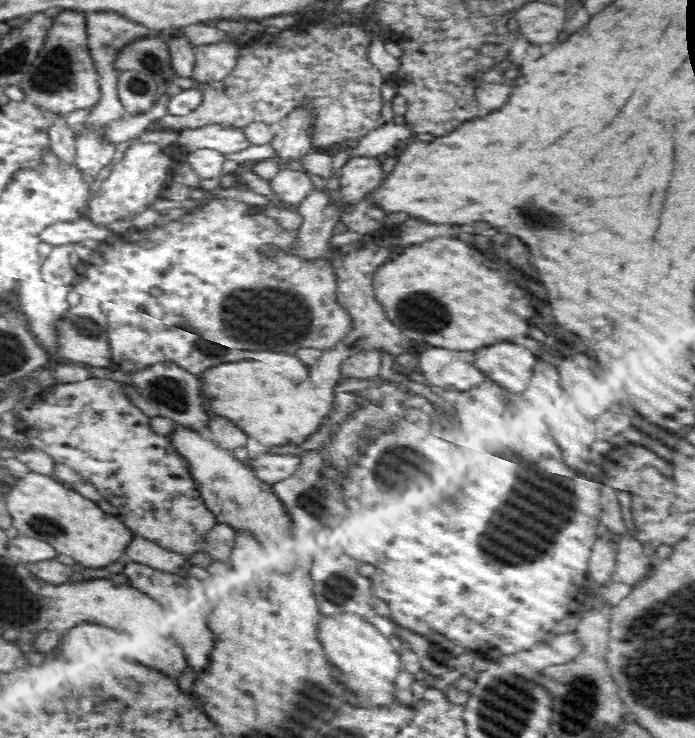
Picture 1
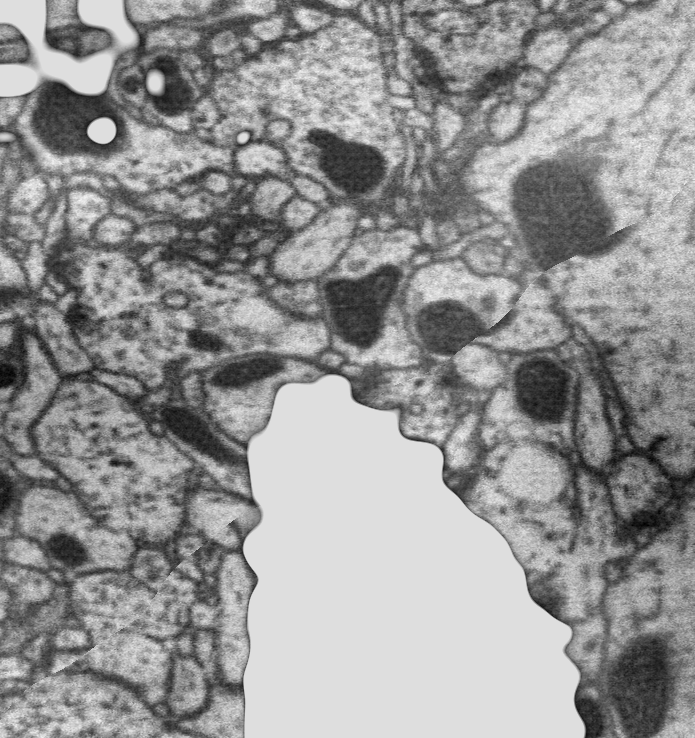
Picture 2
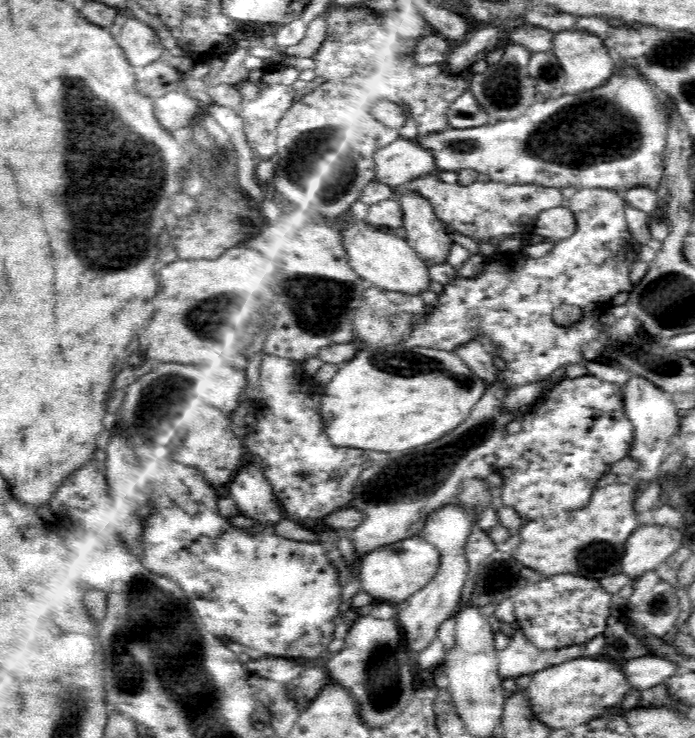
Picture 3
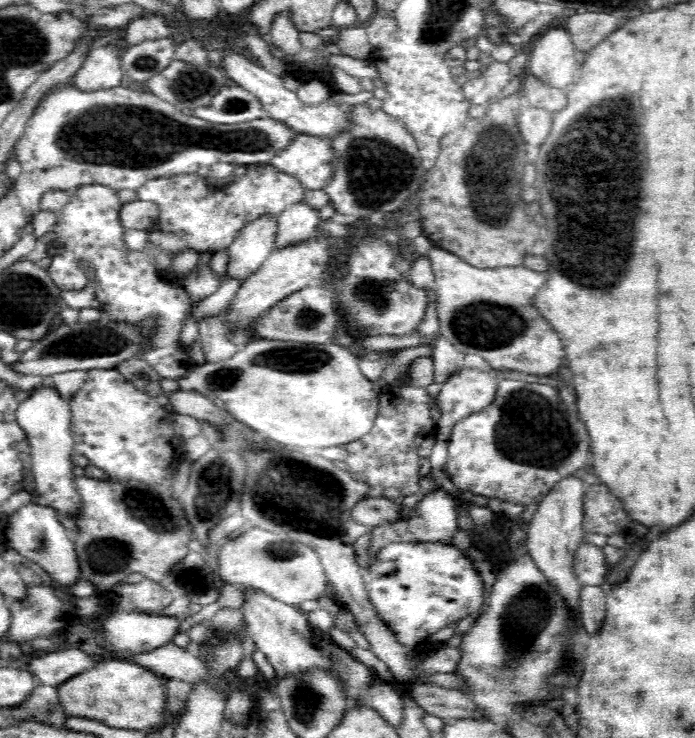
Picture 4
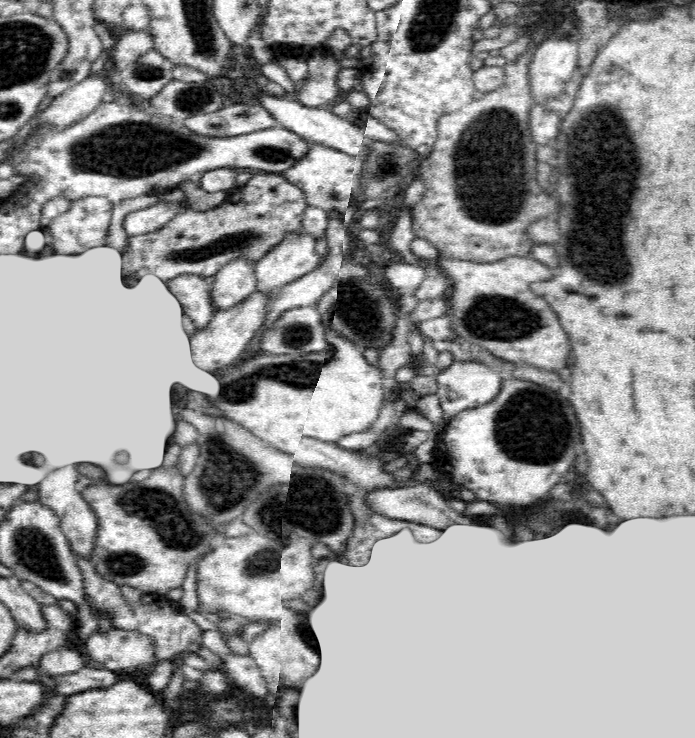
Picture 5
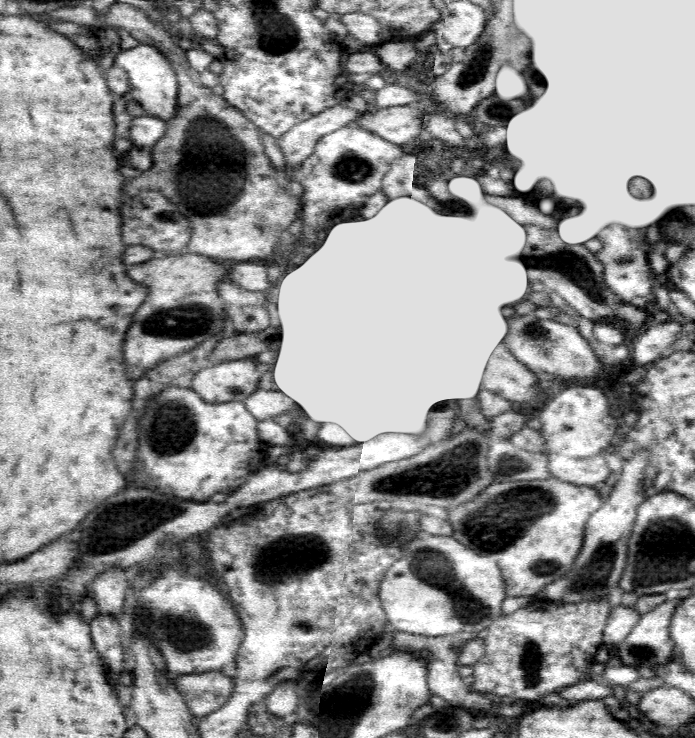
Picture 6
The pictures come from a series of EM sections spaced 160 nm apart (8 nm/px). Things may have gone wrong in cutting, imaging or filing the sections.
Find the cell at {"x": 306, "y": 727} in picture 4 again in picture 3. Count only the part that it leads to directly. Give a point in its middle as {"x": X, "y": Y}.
{"x": 373, "y": 665}

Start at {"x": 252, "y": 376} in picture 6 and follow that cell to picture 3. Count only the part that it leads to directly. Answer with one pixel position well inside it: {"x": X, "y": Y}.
{"x": 218, "y": 388}

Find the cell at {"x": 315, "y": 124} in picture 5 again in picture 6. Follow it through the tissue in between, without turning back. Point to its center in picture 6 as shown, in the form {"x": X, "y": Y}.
{"x": 297, "y": 143}

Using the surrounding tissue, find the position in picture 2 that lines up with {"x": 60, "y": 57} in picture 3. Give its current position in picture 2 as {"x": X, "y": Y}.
{"x": 625, "y": 73}

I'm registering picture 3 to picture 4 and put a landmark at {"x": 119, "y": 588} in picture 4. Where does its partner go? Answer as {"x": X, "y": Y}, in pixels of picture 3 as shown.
{"x": 571, "y": 594}

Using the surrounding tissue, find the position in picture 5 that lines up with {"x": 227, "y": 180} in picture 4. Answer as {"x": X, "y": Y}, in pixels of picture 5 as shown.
{"x": 226, "y": 190}

